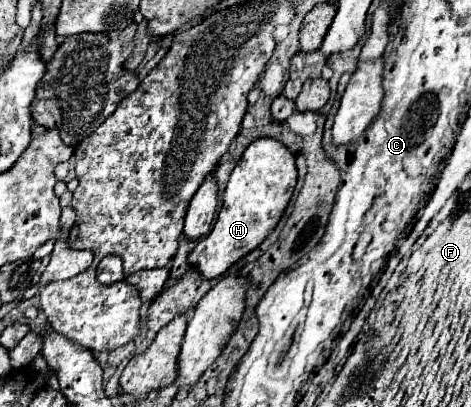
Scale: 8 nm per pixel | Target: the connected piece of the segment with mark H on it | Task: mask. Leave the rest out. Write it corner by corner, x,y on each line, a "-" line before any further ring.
258,138
246,148
234,172
230,174
226,192
222,196
222,208
216,216
212,232
198,240
192,252
196,268
204,278
216,278
224,274
272,234
292,198
296,180
296,156
282,142
274,138

